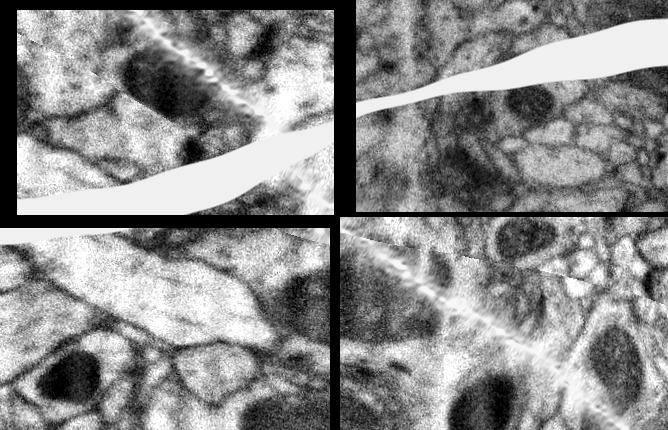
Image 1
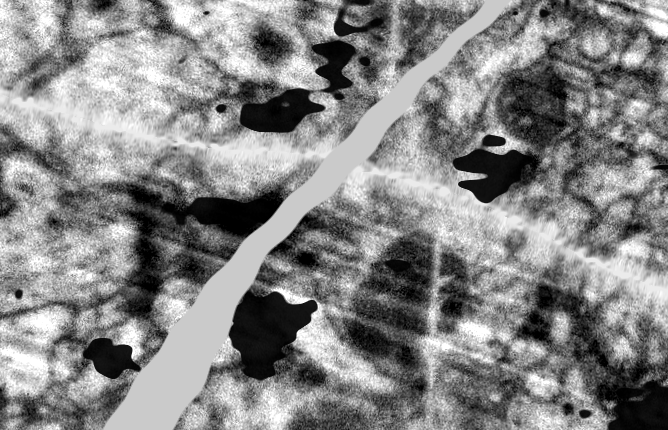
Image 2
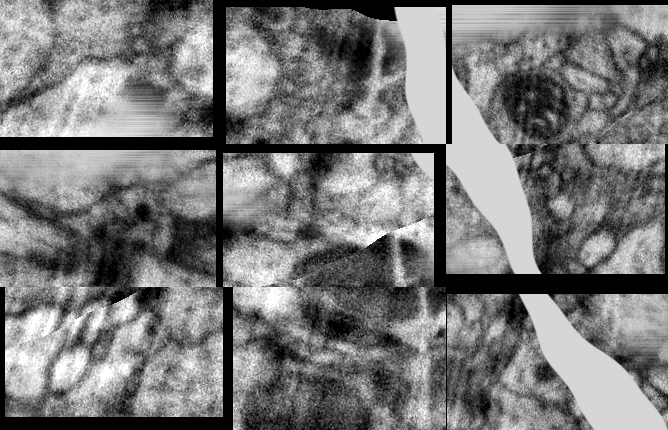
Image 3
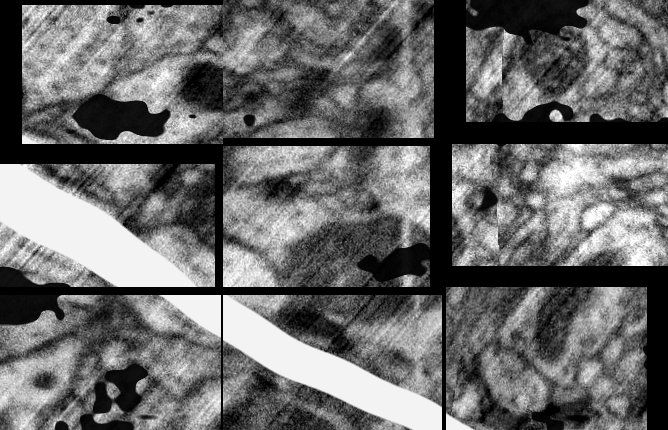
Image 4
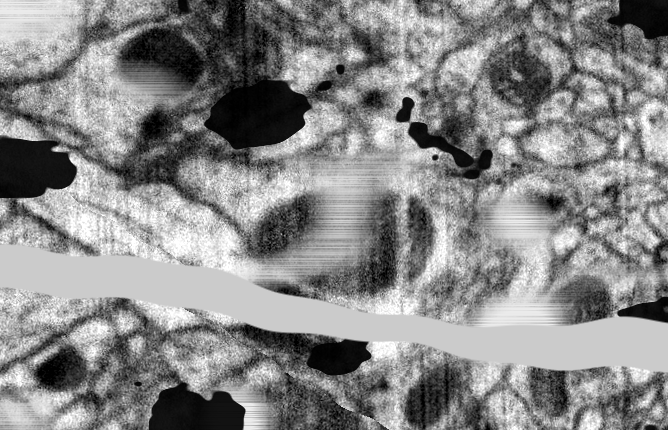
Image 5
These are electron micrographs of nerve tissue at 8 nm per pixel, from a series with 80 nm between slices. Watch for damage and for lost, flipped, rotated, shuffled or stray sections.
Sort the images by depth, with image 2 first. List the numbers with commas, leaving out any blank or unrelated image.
2, 3, 4, 5, 1

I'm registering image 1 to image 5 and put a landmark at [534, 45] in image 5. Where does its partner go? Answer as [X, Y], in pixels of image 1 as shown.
[539, 34]

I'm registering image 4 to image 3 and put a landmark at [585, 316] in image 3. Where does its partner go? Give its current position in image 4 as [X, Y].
[579, 260]

